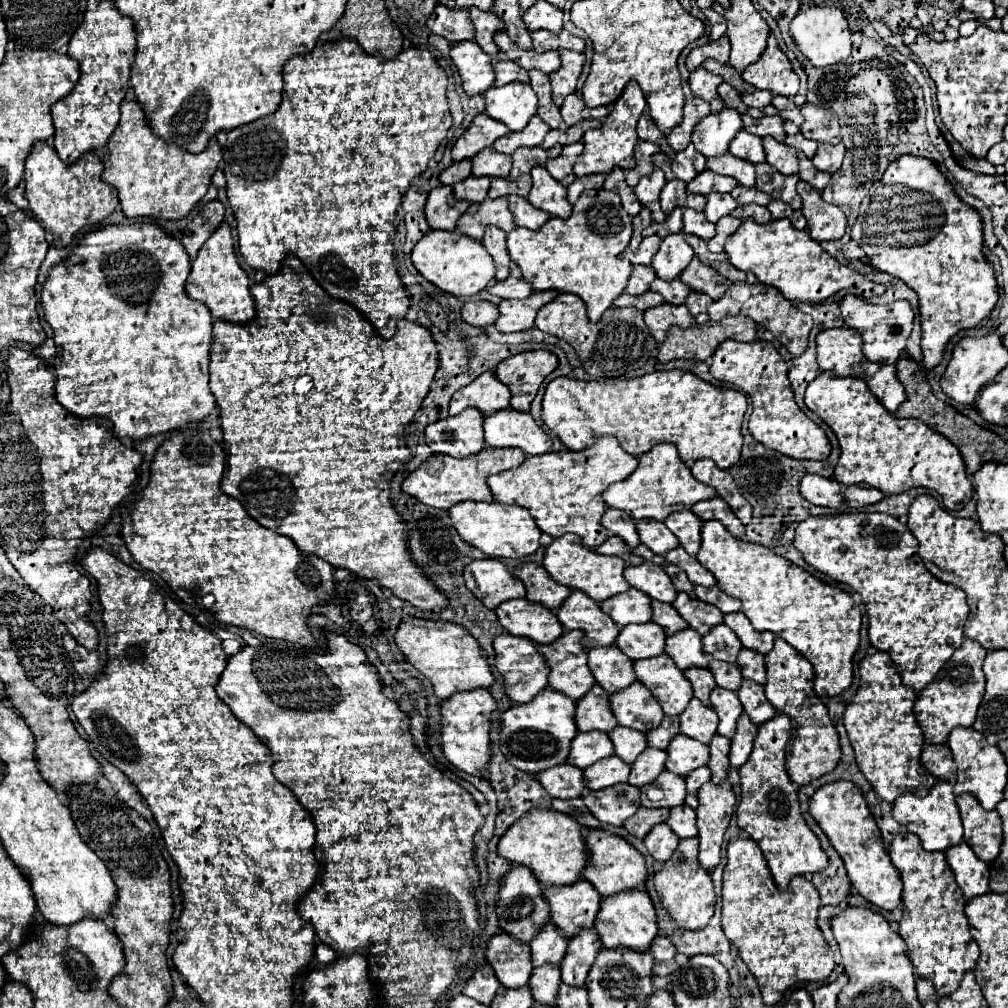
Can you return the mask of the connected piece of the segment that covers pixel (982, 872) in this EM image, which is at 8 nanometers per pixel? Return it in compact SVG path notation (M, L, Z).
M966 841L950 847L946 851L946 859L956 875L958 887L964 891L964 899L970 901L972 897L984 895L988 891L990 871L984 861L980 861Z

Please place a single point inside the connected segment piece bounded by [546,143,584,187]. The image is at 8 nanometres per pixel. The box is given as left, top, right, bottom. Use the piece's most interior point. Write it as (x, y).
(561, 168)

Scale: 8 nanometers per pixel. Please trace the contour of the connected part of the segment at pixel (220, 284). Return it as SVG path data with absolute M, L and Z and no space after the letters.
M226 221L212 233L212 237L200 247L198 257L192 261L192 271L186 279L186 293L202 301L214 319L226 319L230 323L246 323L254 319L254 301L250 297L250 281L246 271L238 265L230 227Z

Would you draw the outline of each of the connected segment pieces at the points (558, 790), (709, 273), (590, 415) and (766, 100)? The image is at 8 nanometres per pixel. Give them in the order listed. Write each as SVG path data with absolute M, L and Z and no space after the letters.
M554 765L550 769L544 769L542 773L536 773L534 779L552 795L558 799L574 799L584 793L582 787L582 775L584 771L574 769L572 765Z
M694 257L692 263L682 271L680 279L686 285L690 285L692 291L708 293L712 299L722 297L722 293L726 293L726 289L730 289L730 285L732 285L732 281L728 281L722 275L718 275L712 267L700 263L698 257Z
M658 371L650 375L642 375L636 379L617 378L608 383L598 381L582 381L570 377L556 377L548 383L544 401L542 401L542 421L554 431L560 441L570 451L582 451L592 445L594 437L612 435L618 439L622 449L634 457L650 451L654 445L668 441L678 447L680 459L684 463L694 463L698 459L712 459L720 469L730 469L740 459L742 449L742 419L748 409L746 397L740 391L718 389L690 371Z
M756 91L756 93L752 93L752 95L742 95L742 101L744 101L748 107L764 109L766 105L770 105L772 93L770 93L770 91Z

